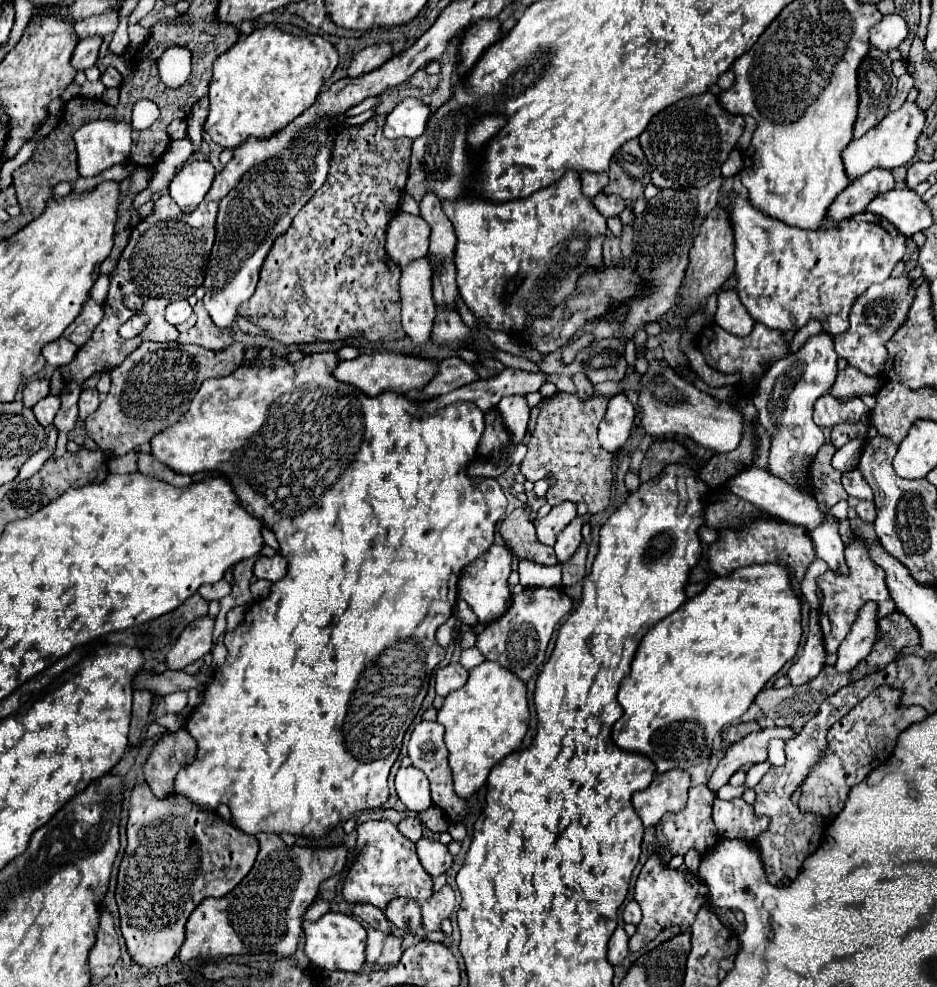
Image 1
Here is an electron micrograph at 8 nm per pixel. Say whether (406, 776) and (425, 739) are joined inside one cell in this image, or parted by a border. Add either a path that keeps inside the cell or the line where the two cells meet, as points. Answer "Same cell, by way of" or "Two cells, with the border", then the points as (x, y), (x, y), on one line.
Two cells, with the border (412, 766), (416, 767), (417, 769), (420, 769), (427, 776), (427, 779), (430, 783), (431, 799), (434, 804)

